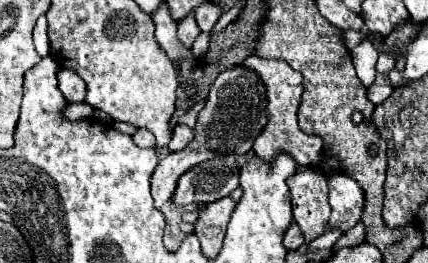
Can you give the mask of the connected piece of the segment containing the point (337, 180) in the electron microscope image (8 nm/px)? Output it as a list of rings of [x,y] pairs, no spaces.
[[[331,174],[329,178],[329,204],[331,218],[329,228],[347,232],[361,218],[363,208],[363,190],[359,184],[345,174]]]

